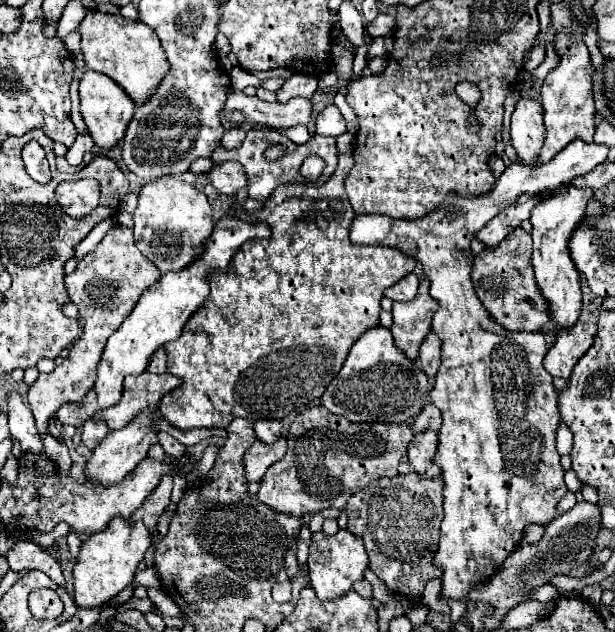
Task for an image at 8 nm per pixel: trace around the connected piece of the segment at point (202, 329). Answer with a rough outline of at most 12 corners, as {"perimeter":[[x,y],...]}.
{"perimeter":[[342,154],[286,184],[178,340],[176,428],[318,400],[384,290],[414,272],[352,246]]}

